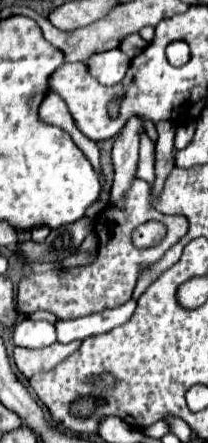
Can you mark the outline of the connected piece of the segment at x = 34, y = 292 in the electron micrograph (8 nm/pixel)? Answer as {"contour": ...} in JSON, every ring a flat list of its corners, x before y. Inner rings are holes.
{"contour":[[135,180,135,184,129,188,123,200,123,208,107,208,107,210,113,210,113,226,105,224,105,228,95,228,99,236,98,256,95,262,89,266,73,268,65,274,53,267,47,274,25,276,19,282,19,294,17,294,19,312,33,314,35,310,49,310,59,318,81,318,107,308,117,308,131,298,141,270,155,264,187,232,187,220,183,220,181,216,163,216,151,206,149,184,143,180],[149,220,165,224,167,234,155,246,135,248,131,241,133,230]]}

